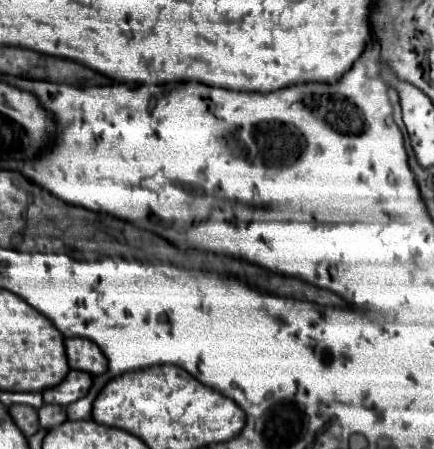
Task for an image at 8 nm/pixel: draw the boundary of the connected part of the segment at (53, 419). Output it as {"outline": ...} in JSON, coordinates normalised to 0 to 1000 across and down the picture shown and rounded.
{"outline":[[[99,902],[90,911],[90,942],[99,955],[118,955],[141,947],[154,933],[150,906],[145,902]]]}

